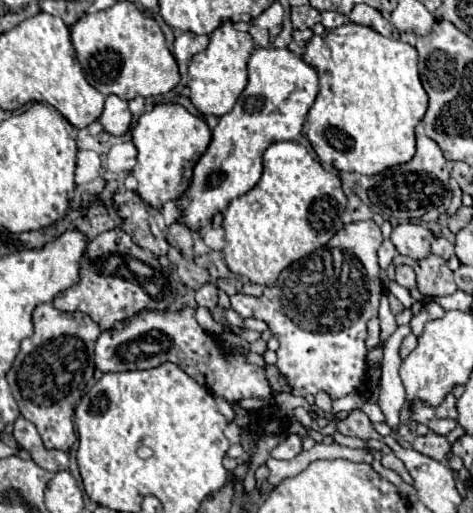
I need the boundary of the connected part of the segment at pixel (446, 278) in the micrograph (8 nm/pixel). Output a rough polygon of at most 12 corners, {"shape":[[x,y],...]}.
{"shape":[[437,255],[397,257],[417,273],[421,295],[453,295],[453,271]]}

